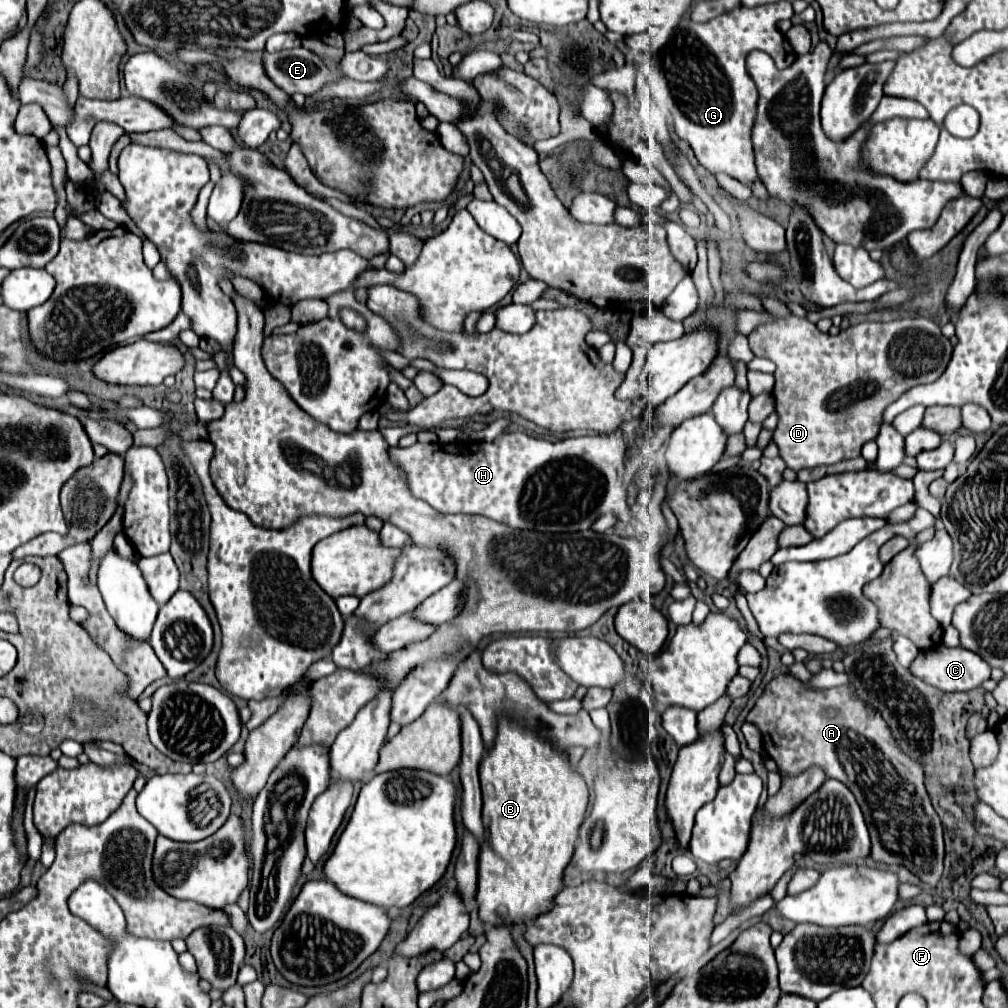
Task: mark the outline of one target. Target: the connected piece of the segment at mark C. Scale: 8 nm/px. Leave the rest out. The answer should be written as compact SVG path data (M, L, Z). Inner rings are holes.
M944 645L932 649L932 651L920 651L918 657L914 659L910 671L922 679L928 685L934 685L938 689L944 691L972 691L976 687L982 687L982 683L986 679L990 679L990 671L992 667L974 651L968 651L964 647L956 647L956 649L948 649Z

